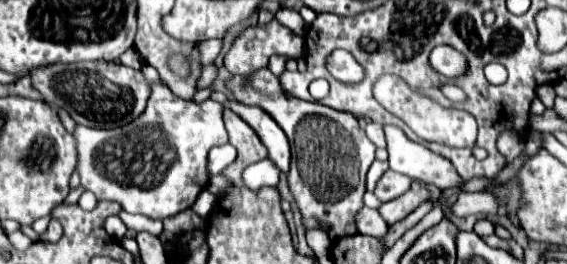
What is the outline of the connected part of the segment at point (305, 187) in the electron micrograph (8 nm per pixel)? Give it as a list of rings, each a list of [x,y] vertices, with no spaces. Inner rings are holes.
[[[258,69],[256,73],[252,73],[252,77],[250,75],[248,77],[230,77],[226,81],[226,87],[232,91],[236,101],[242,101],[248,105],[258,105],[266,113],[270,113],[272,119],[286,133],[286,137],[290,141],[290,153],[292,153],[290,171],[288,171],[288,189],[298,205],[304,227],[306,229],[318,227],[318,229],[326,231],[330,241],[356,235],[358,231],[356,231],[354,217],[358,215],[358,211],[364,205],[362,197],[366,193],[366,173],[374,161],[374,151],[376,151],[374,143],[360,129],[356,117],[350,113],[344,113],[344,111],[324,107],[322,103],[306,103],[296,97],[288,97],[284,93],[284,89],[280,89],[278,77],[272,75],[268,69]]]

